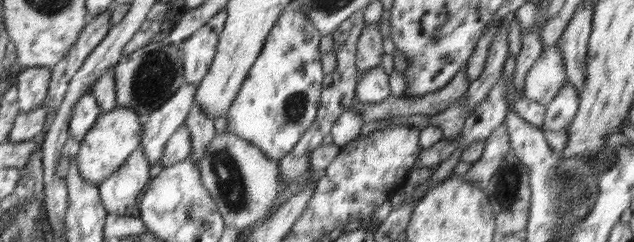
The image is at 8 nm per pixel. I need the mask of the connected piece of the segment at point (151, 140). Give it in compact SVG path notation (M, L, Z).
M183 84L143 121L141 147L151 165L159 165L167 140L185 123L198 84Z

